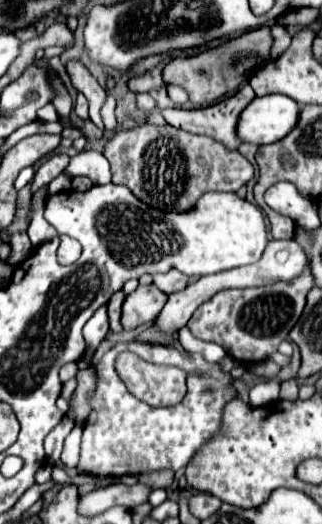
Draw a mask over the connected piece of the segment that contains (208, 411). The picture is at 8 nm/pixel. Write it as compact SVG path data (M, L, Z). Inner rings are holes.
M115 343L111 351L95 365L95 389L89 393L89 417L83 427L81 455L77 463L79 473L89 473L97 477L123 477L123 475L143 475L161 469L179 471L191 463L191 459L203 449L205 443L215 439L223 431L223 409L237 397L233 377L219 367L219 363L209 363L201 353L185 353L171 345L159 343ZM121 351L133 351L141 359L151 363L175 365L187 371L187 395L185 399L167 409L151 407L137 397L133 397L125 383L115 373L115 357Z

